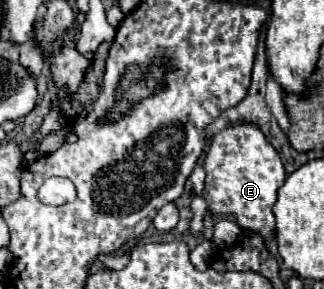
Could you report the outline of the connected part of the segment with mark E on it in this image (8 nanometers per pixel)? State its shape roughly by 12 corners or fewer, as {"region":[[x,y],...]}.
{"region":[[252,122],[222,128],[204,156],[208,212],[274,240],[286,180]]}

